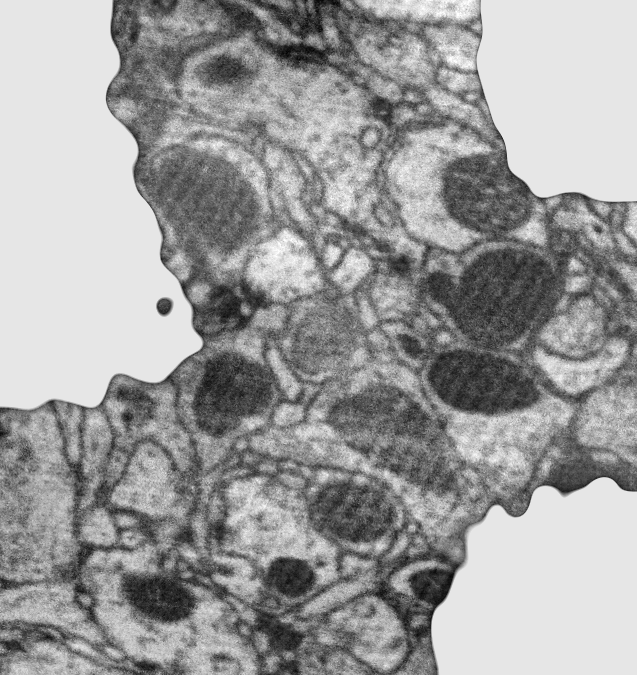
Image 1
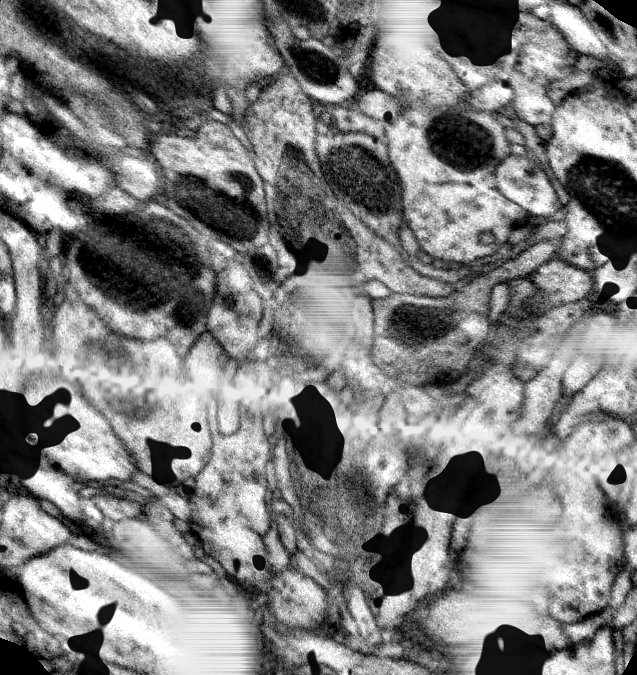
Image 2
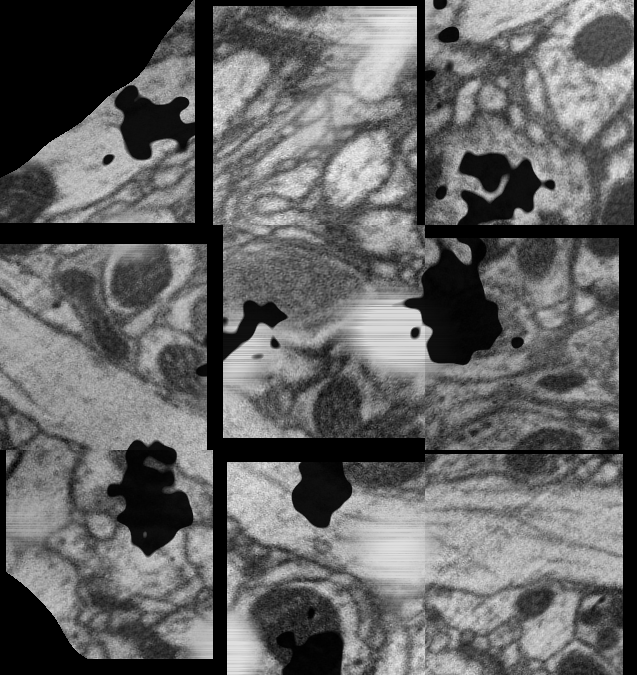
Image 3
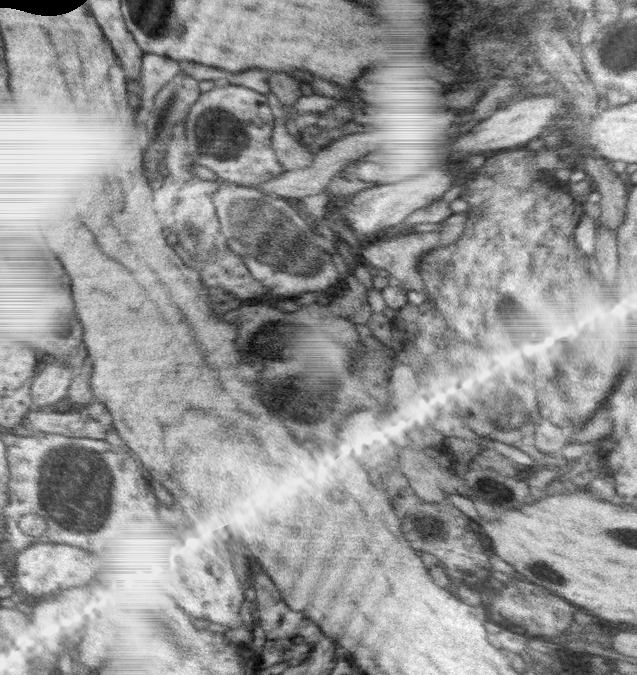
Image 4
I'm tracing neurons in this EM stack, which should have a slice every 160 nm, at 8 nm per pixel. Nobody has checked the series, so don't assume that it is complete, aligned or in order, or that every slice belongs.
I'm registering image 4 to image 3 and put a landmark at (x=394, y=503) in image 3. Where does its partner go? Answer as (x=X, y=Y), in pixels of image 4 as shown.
(x=252, y=426)

